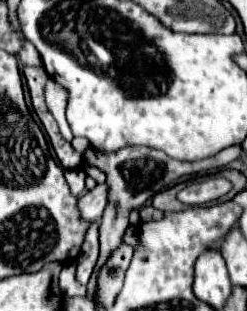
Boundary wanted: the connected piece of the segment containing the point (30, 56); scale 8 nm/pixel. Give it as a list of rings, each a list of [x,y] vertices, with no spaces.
[[[30,42],[24,44],[24,52],[18,54],[18,60],[20,60],[22,64],[32,64],[32,66],[40,66],[40,64],[42,64],[38,50],[36,50]]]

